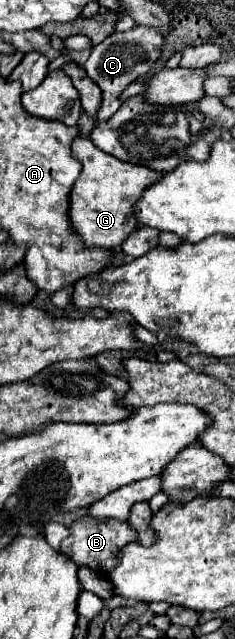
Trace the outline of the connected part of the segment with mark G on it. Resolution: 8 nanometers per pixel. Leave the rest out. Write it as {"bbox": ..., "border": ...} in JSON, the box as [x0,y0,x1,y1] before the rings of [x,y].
{"bbox":[68,137,162,249],"border":[[[78,137],[72,143],[76,159],[82,161],[82,173],[72,189],[72,203],[68,215],[74,231],[84,239],[86,245],[98,245],[106,249],[120,249],[120,243],[138,227],[136,215],[132,215],[132,203],[140,199],[144,187],[150,187],[162,173],[152,171],[144,165],[120,161],[100,151],[90,139]]]}

